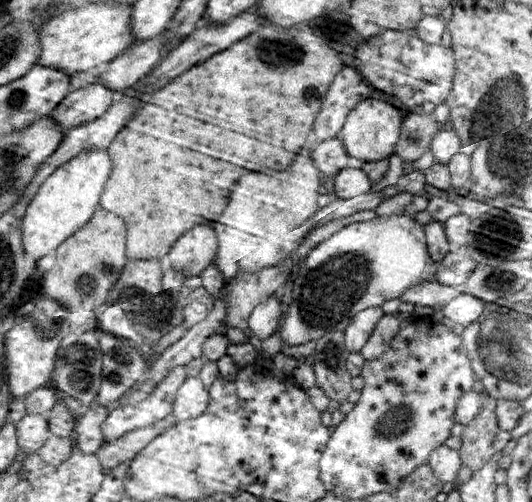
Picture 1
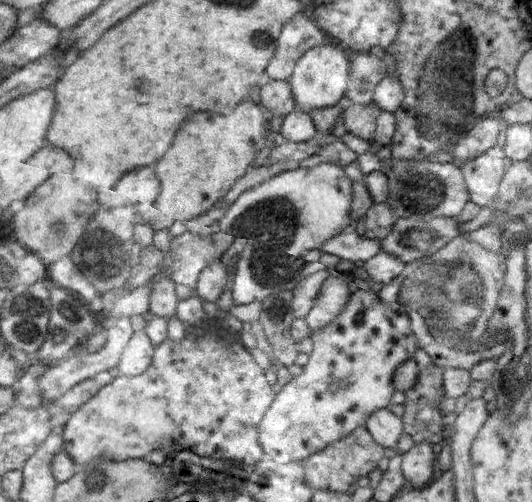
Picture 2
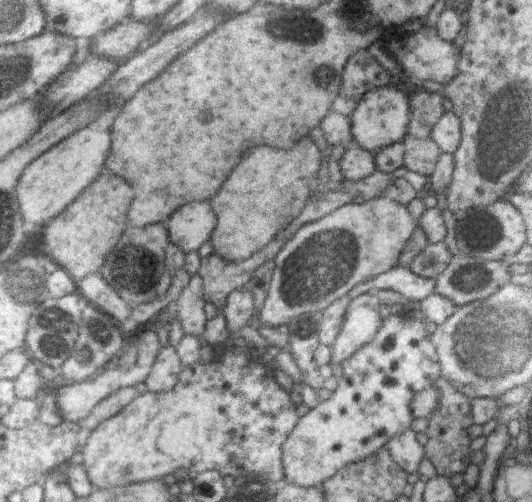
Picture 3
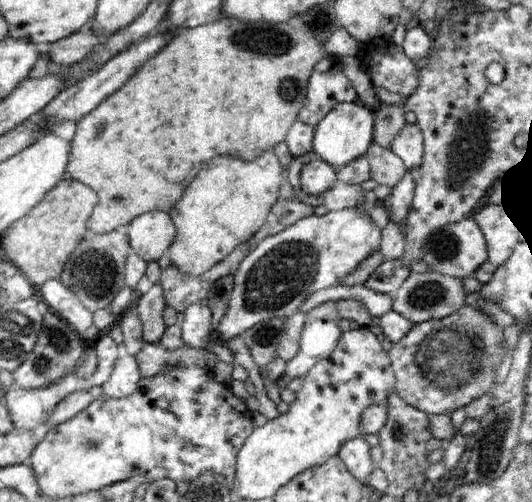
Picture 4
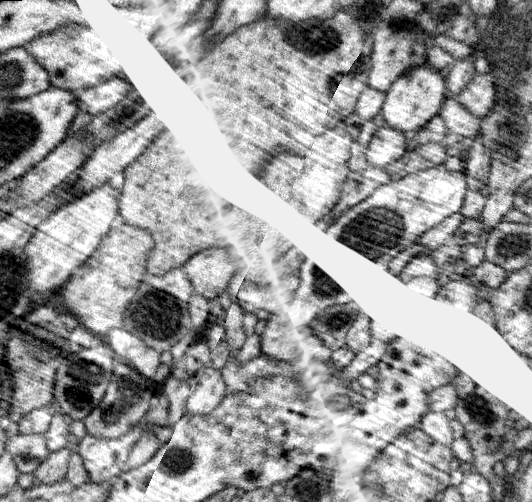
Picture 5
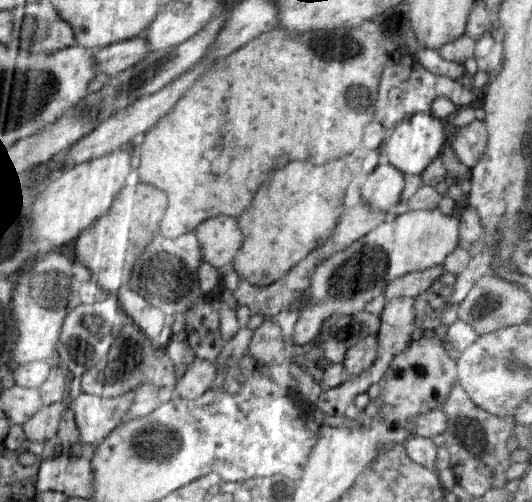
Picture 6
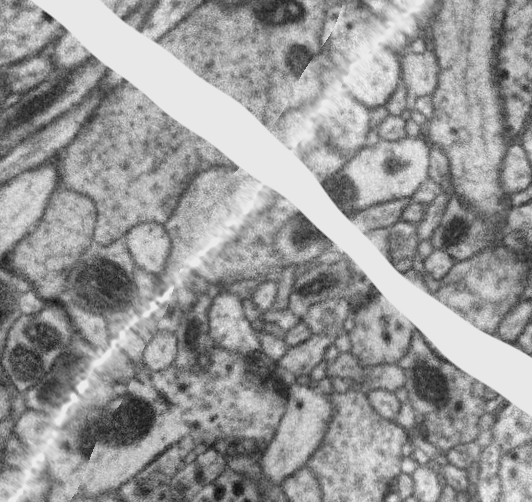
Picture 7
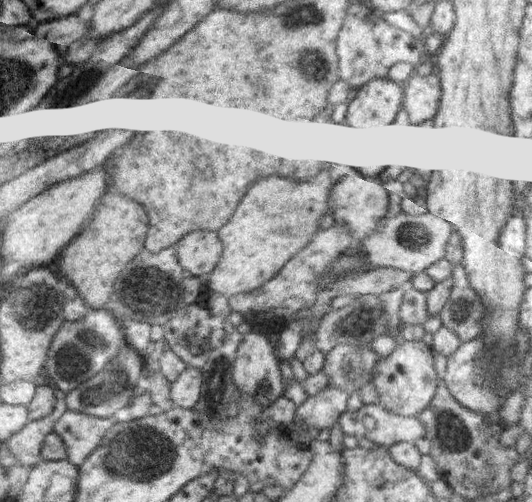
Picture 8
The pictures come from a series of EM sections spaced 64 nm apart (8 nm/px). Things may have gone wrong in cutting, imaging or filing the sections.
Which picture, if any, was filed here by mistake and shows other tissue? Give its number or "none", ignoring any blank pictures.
none

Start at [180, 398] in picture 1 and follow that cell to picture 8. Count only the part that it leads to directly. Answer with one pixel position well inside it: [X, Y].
[187, 391]

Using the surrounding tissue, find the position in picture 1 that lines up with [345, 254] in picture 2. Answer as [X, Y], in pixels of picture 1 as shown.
[425, 300]

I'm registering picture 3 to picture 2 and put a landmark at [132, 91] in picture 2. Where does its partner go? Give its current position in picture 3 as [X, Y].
[192, 122]

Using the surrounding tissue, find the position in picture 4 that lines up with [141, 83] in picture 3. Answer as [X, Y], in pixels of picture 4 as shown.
[105, 89]

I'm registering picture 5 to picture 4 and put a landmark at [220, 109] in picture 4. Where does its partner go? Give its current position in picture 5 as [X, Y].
[277, 106]

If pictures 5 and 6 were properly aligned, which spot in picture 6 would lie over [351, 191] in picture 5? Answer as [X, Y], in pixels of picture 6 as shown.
[344, 224]

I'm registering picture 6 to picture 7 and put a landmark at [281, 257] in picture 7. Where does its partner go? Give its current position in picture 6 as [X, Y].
[326, 297]

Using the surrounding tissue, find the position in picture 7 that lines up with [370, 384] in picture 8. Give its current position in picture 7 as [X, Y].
[348, 334]

